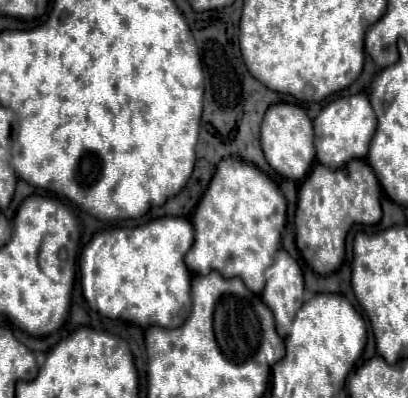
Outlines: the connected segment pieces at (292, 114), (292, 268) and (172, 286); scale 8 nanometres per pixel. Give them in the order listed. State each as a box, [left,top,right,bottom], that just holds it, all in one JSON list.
[[262,103,314,181],[262,249,304,337],[79,217,194,327]]

